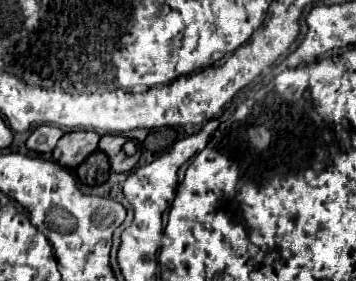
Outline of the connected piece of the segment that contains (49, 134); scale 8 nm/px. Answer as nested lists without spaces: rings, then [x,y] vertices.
[[[42,124],[42,126],[38,126],[38,128],[32,130],[32,134],[30,134],[26,146],[28,146],[30,150],[34,150],[34,152],[48,154],[48,152],[54,150],[54,146],[56,146],[56,142],[60,140],[62,134],[64,134],[64,132],[62,132],[60,128]]]

